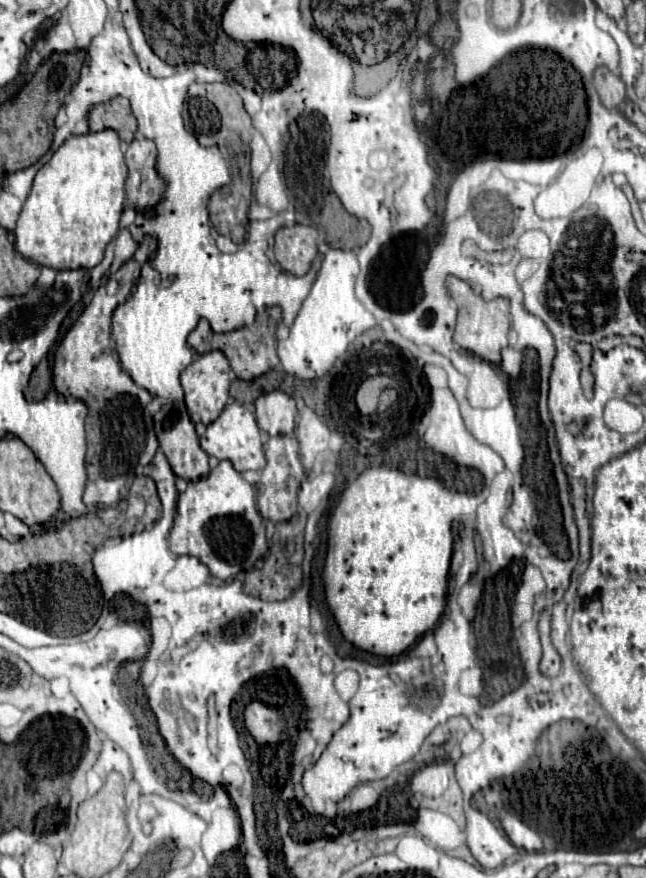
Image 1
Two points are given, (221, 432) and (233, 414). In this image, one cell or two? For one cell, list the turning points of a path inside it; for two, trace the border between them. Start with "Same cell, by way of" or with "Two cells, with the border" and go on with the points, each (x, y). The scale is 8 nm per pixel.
Same cell, by way of (232, 433)

